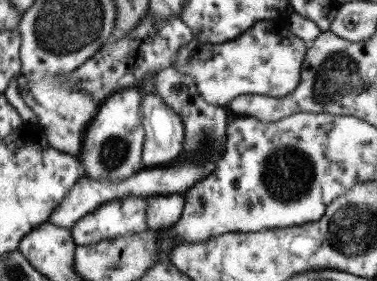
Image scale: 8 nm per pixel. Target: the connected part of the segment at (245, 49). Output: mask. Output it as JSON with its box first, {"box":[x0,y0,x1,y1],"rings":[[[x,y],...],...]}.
{"box":[173,19,309,107],"rings":[[[283,19],[264,20],[255,23],[237,39],[222,44],[205,43],[194,37],[179,49],[173,66],[195,81],[199,94],[207,103],[226,107],[240,95],[279,98],[294,93],[301,80],[309,44],[295,35]]]}

